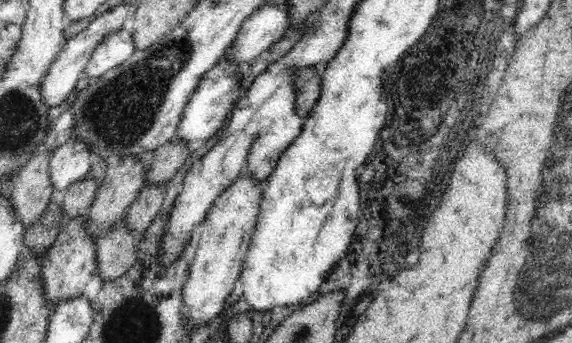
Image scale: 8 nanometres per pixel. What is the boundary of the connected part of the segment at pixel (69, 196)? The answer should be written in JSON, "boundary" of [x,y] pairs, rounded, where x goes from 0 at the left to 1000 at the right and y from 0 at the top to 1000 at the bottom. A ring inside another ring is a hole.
{"boundary":[[[156,513],[122,536],[112,557],[107,595],[112,630],[128,638],[140,624],[152,627],[171,545],[168,528],[156,522]]]}

